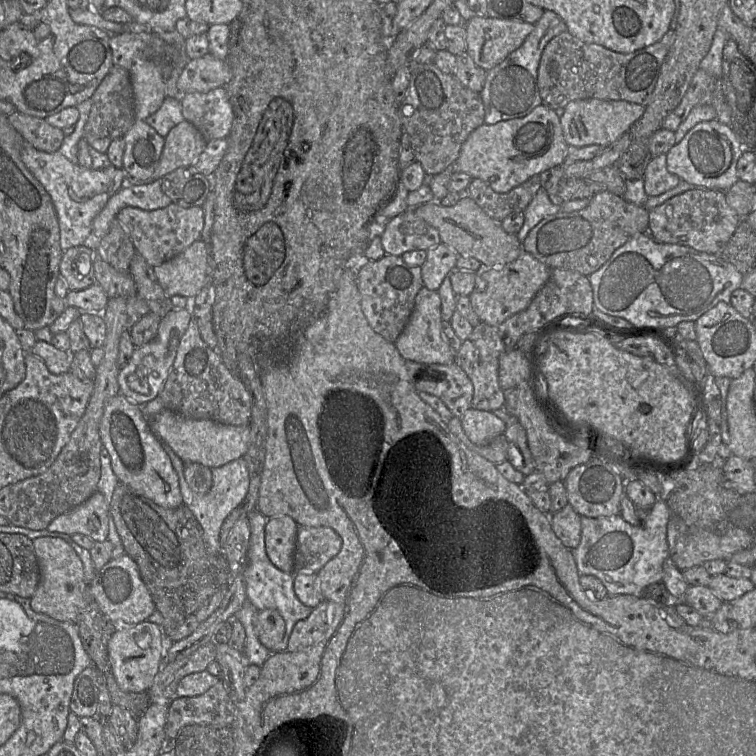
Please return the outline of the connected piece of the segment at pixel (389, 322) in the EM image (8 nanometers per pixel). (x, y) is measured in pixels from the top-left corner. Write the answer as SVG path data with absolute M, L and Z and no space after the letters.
M385 254L376 261L365 262L356 271L357 286L360 293L361 309L374 332L382 336L386 341L393 344L404 330L415 305L415 298L420 289L424 286L421 275L421 268L407 265L400 256Z

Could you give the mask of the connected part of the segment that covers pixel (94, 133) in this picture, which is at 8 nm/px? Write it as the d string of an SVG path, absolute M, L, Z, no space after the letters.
M113 65L92 95L92 107L84 126L83 138L91 145L98 138L123 137L135 121L134 96L129 71Z

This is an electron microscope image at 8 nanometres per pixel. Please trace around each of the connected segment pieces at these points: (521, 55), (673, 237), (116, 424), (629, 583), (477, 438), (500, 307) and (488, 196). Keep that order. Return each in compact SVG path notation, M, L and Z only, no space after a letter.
M544 10L543 15L535 23L534 29L522 45L498 65L487 71L485 84L480 92L484 105L484 124L522 118L542 104L537 81L540 58L547 43L566 30L565 22L557 13Z
M688 190L649 210L648 233L658 242L689 246L708 254L719 254L734 234L740 220L721 190Z
M122 394L109 399L100 421L99 432L120 484L127 485L164 508L175 509L184 504L177 472L139 406Z
M657 499L650 507L648 516L638 526L629 524L619 514L597 518L581 517L581 539L579 545L571 550L578 573L580 576L596 577L604 585L608 595L641 595L645 587L661 581L662 564L669 556L667 523L670 517L671 511L664 499Z
M469 408L461 418L462 428L470 441L484 446L504 434L506 424L491 411Z
M523 251L519 257L506 265L482 269L477 273L485 282L483 291L474 289L469 295L471 307L481 323L491 326L502 324L506 319L525 310L538 291L549 279L551 269L530 253Z
M534 175L507 193L497 193L484 181L472 178L468 185L469 196L492 219L501 222L514 212L523 212L541 188L539 175Z

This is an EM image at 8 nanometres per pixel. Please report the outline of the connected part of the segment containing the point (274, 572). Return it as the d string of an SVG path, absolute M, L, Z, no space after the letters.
M252 511L248 515L248 520L251 537L246 563L241 568L246 585L247 600L258 611L266 609L276 610L285 621L284 638L290 638L295 625L299 621L309 617L313 609L302 604L296 597L293 587L295 573L285 573L278 570L267 556L265 548L265 527L268 518L260 511Z

